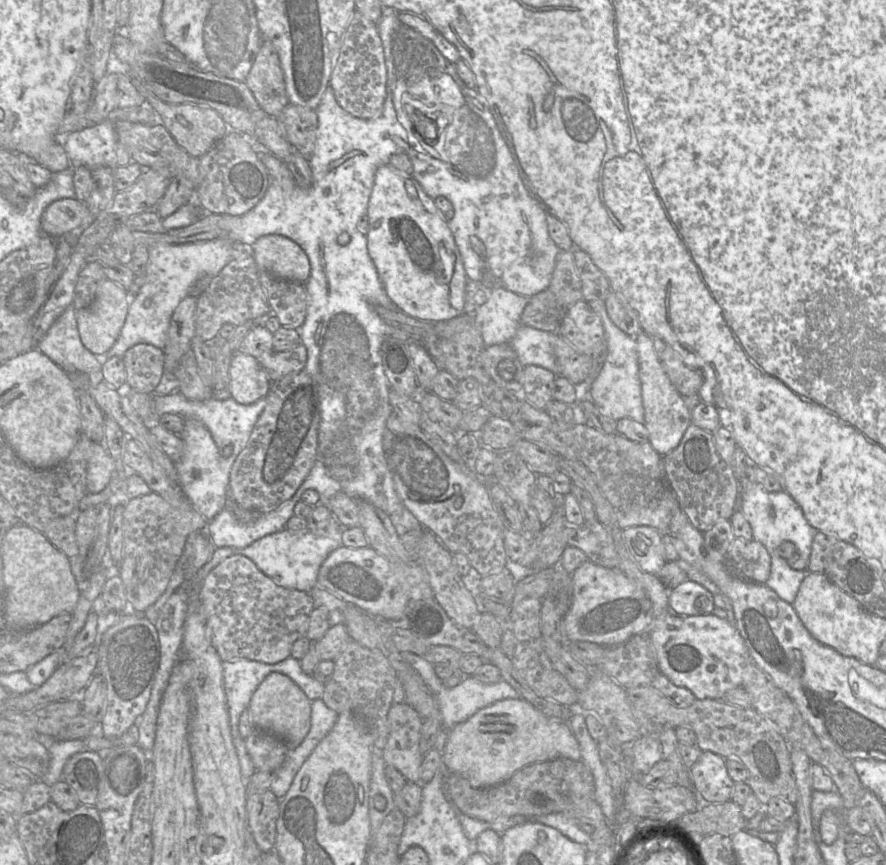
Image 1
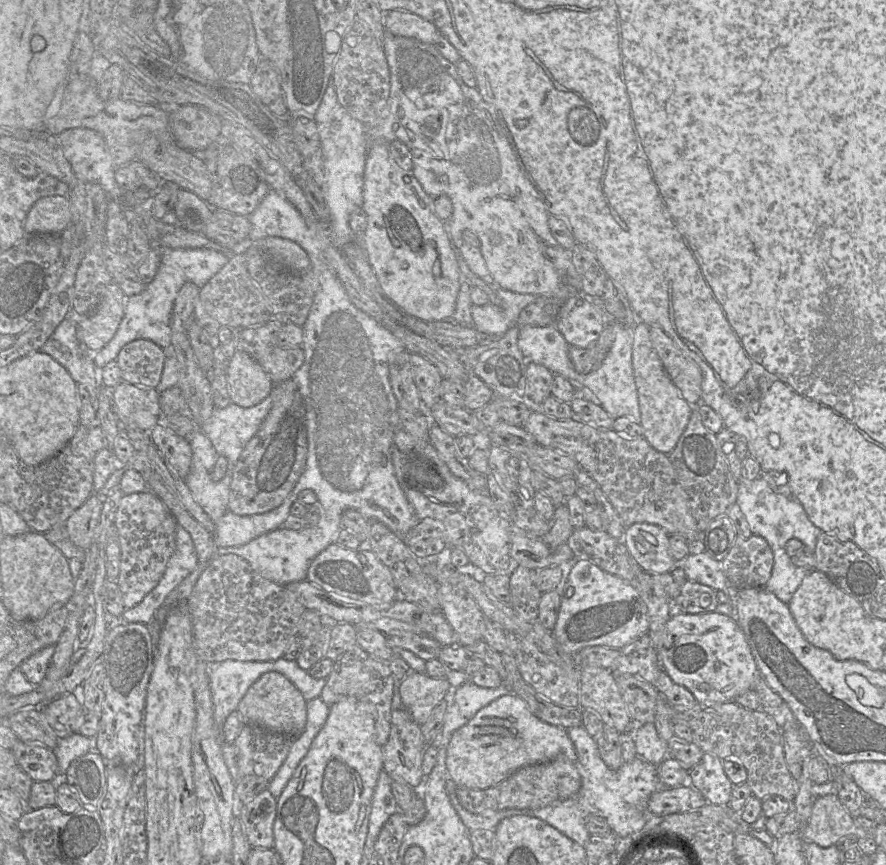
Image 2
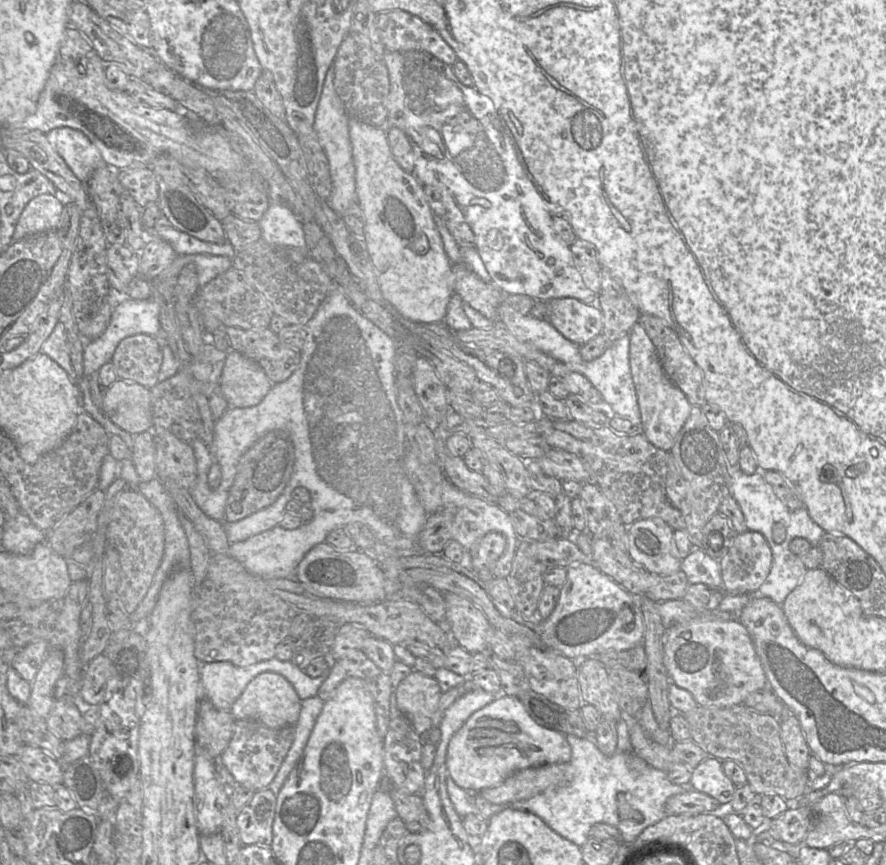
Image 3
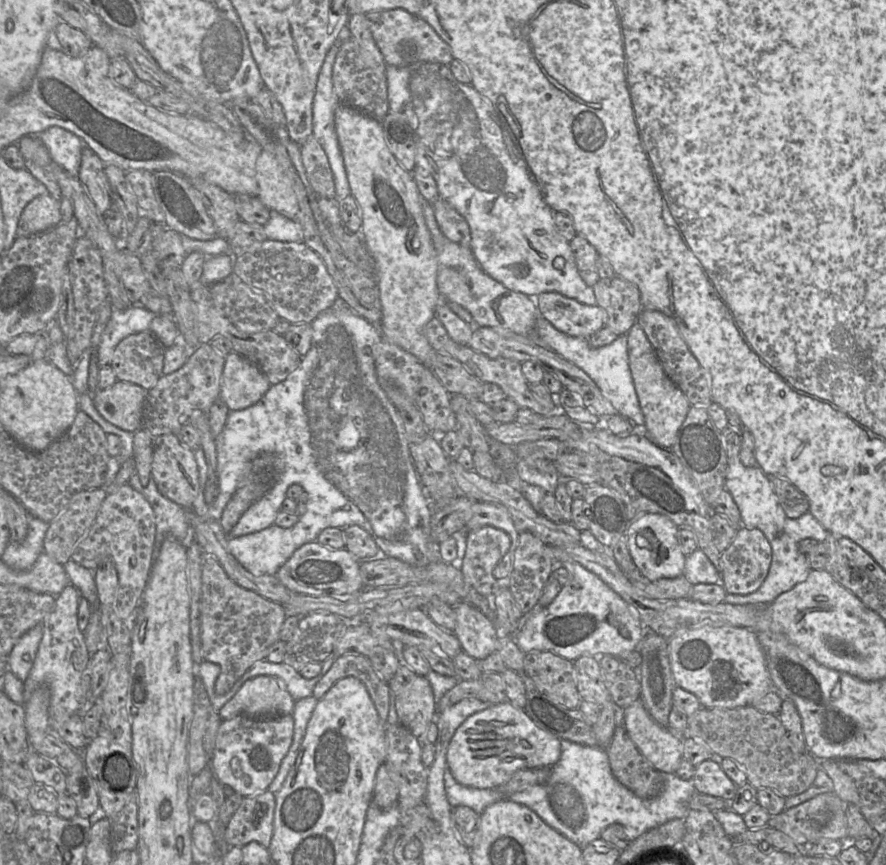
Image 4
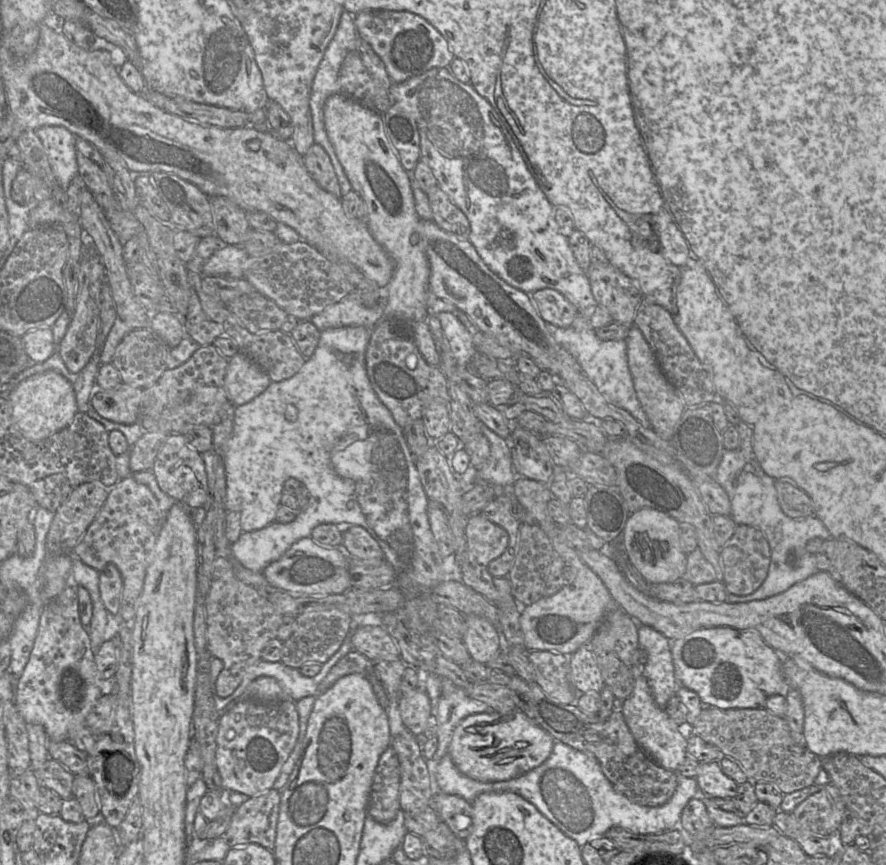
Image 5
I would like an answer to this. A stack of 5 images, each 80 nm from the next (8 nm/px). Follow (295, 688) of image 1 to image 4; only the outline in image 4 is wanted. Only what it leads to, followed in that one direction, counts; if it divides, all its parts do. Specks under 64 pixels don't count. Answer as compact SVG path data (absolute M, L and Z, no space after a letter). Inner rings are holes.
M259 675L244 683L236 695L219 711L223 720L237 715L247 715L255 718L266 718L293 713L296 701L287 691L285 683L274 676Z

